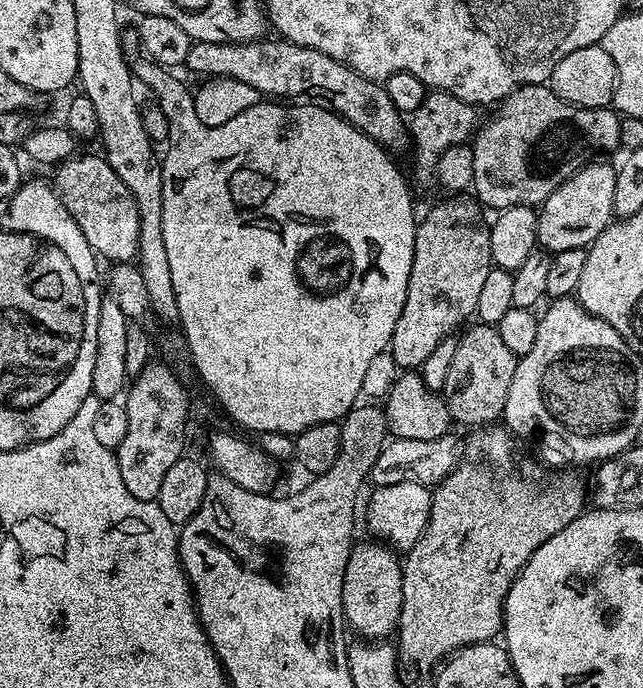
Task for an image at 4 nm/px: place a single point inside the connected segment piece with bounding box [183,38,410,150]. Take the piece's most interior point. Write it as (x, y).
(277, 68)

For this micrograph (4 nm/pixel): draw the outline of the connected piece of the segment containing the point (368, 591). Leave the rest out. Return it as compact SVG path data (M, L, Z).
M367 538L361 542L353 543L350 550L350 558L346 562L346 574L342 578L342 610L344 622L349 629L357 633L357 637L369 642L380 642L397 631L400 627L400 615L402 614L402 560L399 555L387 543L377 542Z

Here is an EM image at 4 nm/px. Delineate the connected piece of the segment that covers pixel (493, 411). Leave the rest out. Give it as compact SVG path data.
M476 322L468 330L458 339L442 395L457 425L488 426L504 415L506 394L510 394L518 358L506 347L506 342L502 342L502 334L498 334L493 325Z

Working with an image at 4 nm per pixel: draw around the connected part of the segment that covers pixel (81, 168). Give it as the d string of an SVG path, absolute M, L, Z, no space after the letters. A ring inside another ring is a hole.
M77 154L71 160L63 160L55 169L56 180L54 187L60 195L60 201L66 206L66 210L78 222L78 230L86 234L86 242L90 242L92 251L101 261L108 260L112 264L127 264L136 260L138 250L138 202L134 202L134 194L126 190L126 182L114 174L114 170L108 165L103 155L83 156Z

